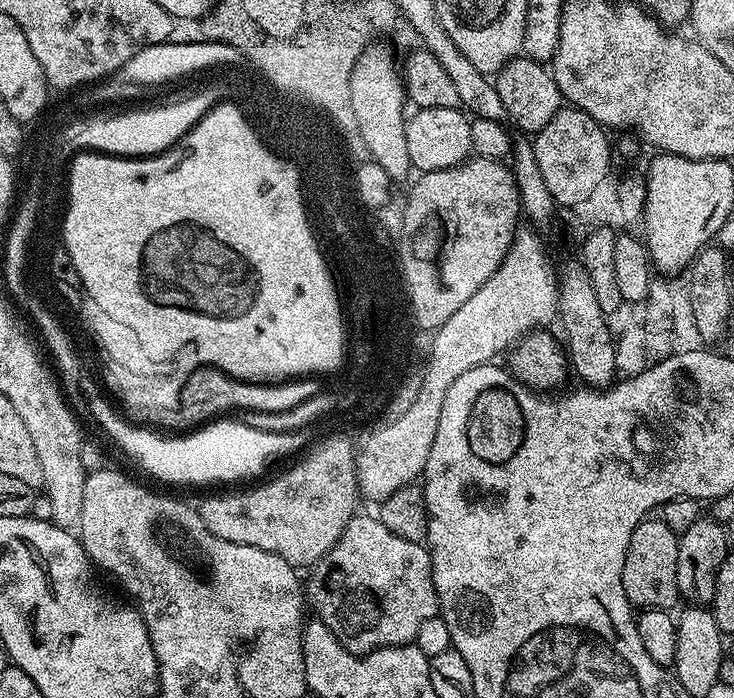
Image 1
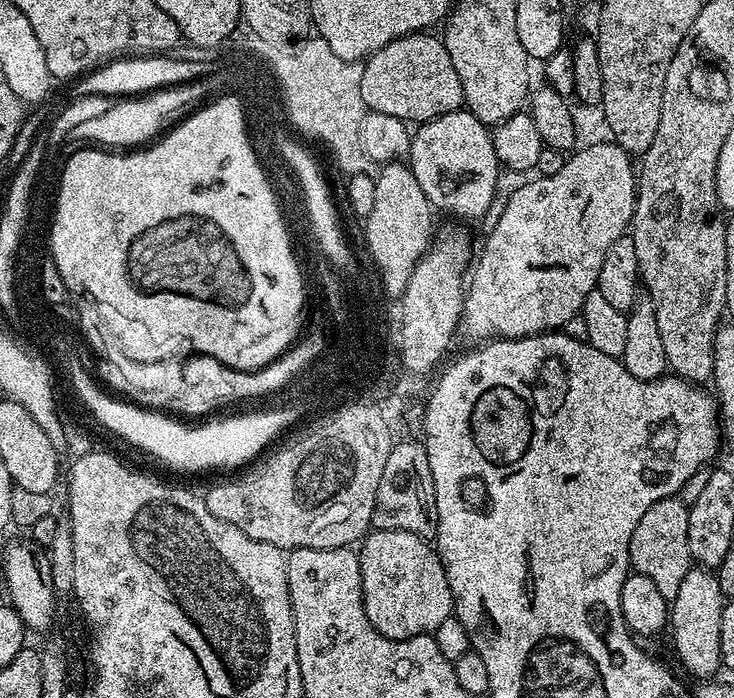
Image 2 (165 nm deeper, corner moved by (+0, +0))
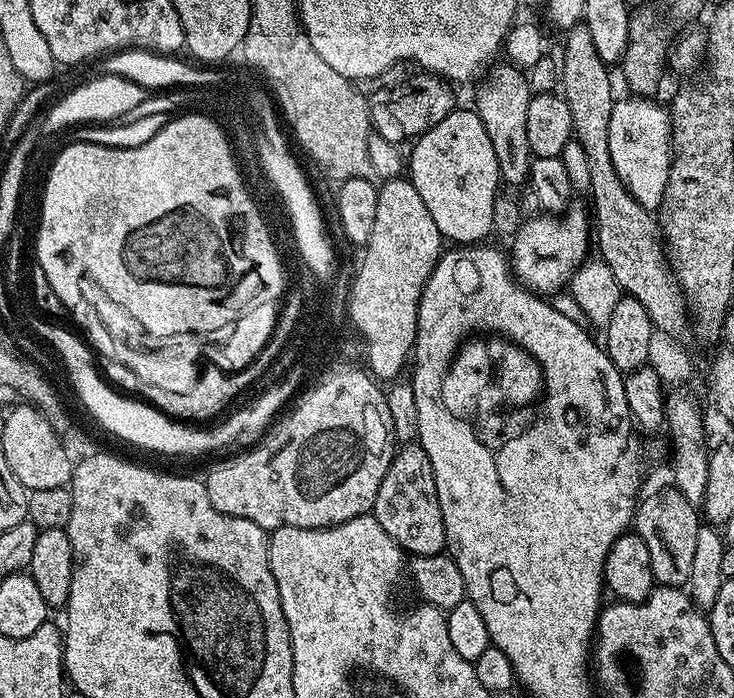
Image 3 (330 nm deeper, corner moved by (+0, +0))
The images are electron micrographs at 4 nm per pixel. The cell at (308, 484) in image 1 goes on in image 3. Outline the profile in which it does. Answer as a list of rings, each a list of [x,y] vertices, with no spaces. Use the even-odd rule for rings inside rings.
[[[352,366],[349,372],[342,369],[330,374],[296,412],[288,408],[251,447],[218,461],[203,477],[214,510],[246,518],[265,530],[282,526],[333,528],[350,518],[369,515],[394,455],[394,437],[385,389],[360,368]]]

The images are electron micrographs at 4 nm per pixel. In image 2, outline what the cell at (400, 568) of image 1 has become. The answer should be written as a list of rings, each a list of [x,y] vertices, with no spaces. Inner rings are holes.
[[[376,528],[364,537],[358,548],[358,555],[366,618],[374,626],[374,630],[378,630],[378,634],[391,640],[409,640],[415,636],[427,636],[435,633],[436,627],[446,622],[448,616],[453,615],[450,582],[446,582],[446,570],[435,547],[425,537],[410,534],[406,530]]]

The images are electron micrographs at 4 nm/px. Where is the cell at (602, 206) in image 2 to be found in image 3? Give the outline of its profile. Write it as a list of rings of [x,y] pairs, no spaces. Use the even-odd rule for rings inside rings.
[[[625,95],[625,100],[617,99],[610,110],[610,154],[614,170],[622,182],[632,184],[630,194],[645,206],[659,206],[664,197],[668,171],[672,165],[672,118],[656,98]]]

